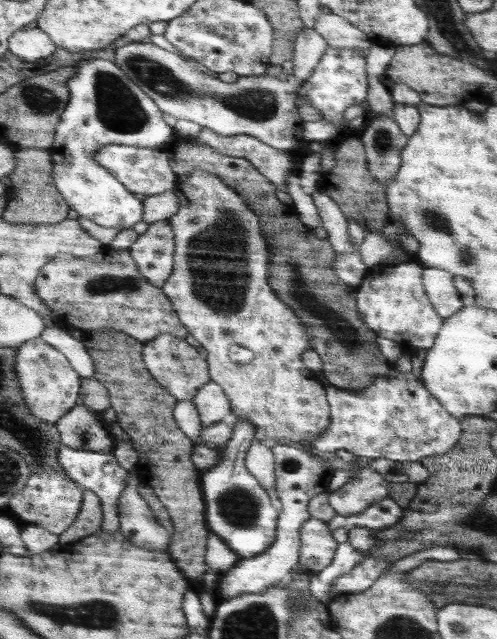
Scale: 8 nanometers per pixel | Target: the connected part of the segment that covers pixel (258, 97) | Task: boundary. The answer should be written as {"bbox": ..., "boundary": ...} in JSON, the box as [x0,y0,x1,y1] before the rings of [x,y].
{"bbox":[114,25,328,152],"boundary":[[[304,25],[304,29],[300,29],[300,33],[295,40],[294,58],[292,60],[294,67],[291,74],[283,70],[277,76],[267,74],[262,76],[239,76],[232,83],[222,82],[218,77],[200,71],[178,54],[166,51],[152,42],[134,41],[118,48],[115,51],[114,62],[132,82],[136,83],[136,86],[140,87],[144,94],[148,95],[148,98],[156,103],[156,106],[163,113],[170,114],[178,120],[196,122],[196,124],[206,126],[206,128],[214,130],[222,136],[242,133],[256,137],[264,144],[276,148],[276,150],[292,152],[304,141],[303,120],[298,112],[297,101],[295,100],[296,92],[310,78],[314,67],[316,67],[328,47],[321,34],[318,34],[312,27]]]}

